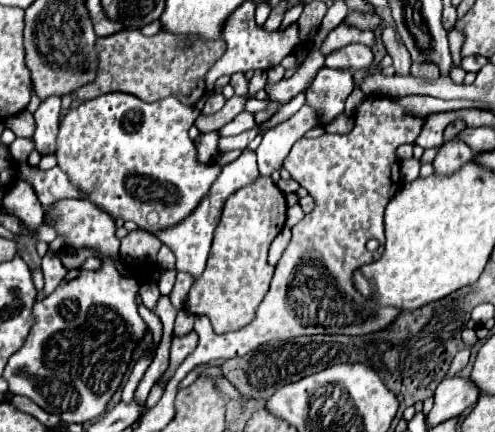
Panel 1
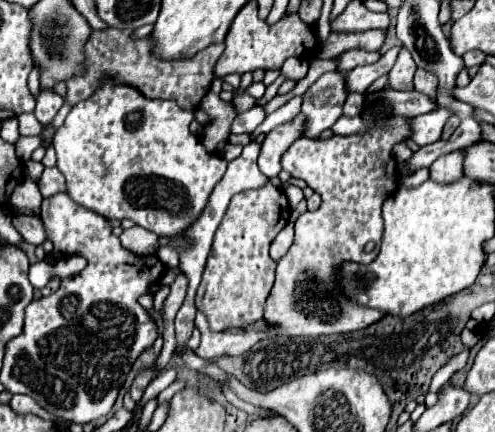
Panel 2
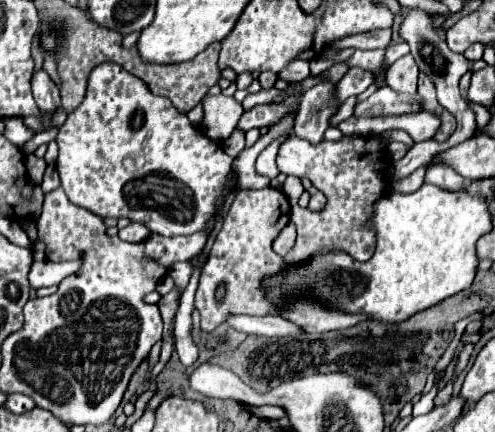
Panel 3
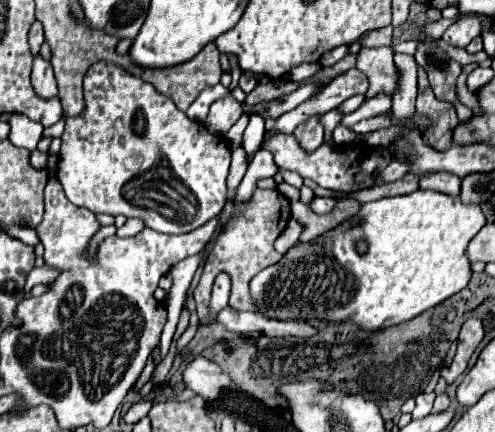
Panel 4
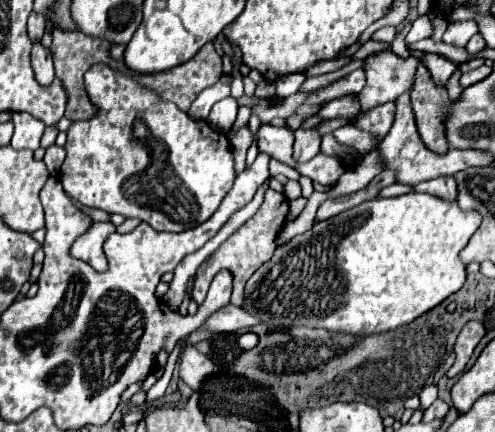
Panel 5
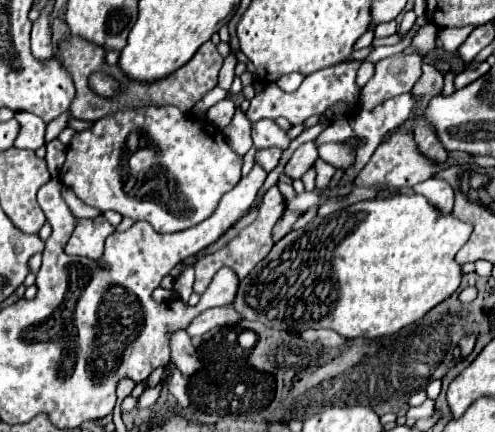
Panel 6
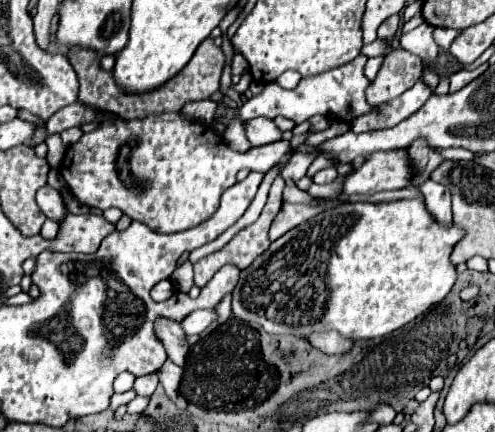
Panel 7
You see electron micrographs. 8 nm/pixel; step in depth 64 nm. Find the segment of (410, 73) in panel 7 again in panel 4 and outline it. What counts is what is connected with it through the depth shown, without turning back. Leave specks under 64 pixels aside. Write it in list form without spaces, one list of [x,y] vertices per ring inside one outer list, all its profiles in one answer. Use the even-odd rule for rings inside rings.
[[[362,48],[356,56],[356,68],[362,70],[370,80],[366,98],[372,98],[380,92],[384,92],[384,94],[394,92],[398,72],[394,66],[392,48],[374,48],[374,50]]]

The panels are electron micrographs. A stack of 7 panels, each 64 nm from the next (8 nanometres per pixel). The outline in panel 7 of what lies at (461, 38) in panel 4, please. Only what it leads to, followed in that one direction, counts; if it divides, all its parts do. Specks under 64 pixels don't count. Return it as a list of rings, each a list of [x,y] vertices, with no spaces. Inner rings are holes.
[[[436,28],[436,30],[434,30],[434,40],[436,40],[436,44],[438,44],[438,46],[440,46],[444,52],[448,52],[448,48],[450,48],[452,40],[456,40],[456,36],[460,36],[460,32],[462,32],[462,30]]]

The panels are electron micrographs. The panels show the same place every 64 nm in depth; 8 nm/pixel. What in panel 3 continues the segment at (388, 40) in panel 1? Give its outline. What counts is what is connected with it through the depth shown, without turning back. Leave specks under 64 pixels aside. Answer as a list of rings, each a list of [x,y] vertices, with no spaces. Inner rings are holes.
[[[406,54],[400,60],[396,60],[386,72],[386,84],[396,92],[414,94],[416,80],[418,80],[418,66],[416,66],[412,54]]]

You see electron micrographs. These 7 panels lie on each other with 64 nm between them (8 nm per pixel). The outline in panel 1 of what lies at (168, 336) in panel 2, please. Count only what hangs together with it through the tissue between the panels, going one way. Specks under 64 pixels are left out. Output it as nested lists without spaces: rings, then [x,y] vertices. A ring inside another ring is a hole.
[[[178,272],[178,276],[176,276],[176,281],[169,296],[170,302],[176,310],[182,310],[192,284],[194,284],[194,278],[188,276],[188,272]]]

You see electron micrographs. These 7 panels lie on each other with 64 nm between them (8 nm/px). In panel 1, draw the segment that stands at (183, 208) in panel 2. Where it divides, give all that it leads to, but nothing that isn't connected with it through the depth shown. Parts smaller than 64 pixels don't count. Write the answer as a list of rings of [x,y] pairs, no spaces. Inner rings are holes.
[[[124,92],[102,94],[80,106],[74,106],[58,132],[58,166],[70,176],[70,180],[88,194],[88,200],[112,214],[114,218],[132,220],[142,230],[162,230],[184,220],[198,202],[206,196],[212,180],[220,174],[218,164],[198,164],[194,142],[188,138],[188,130],[198,118],[196,108],[180,104],[174,97],[158,102],[142,102],[136,96]]]

